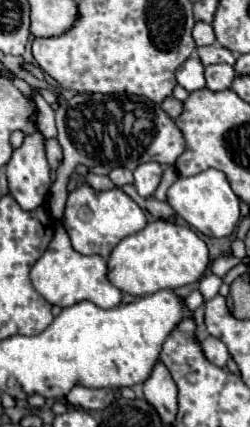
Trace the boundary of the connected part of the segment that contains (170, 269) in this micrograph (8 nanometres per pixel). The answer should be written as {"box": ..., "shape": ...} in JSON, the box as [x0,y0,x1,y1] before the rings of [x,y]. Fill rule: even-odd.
{"box":[108,220,208,296],"shape":[[[156,220],[144,230],[126,236],[112,250],[108,258],[108,280],[126,294],[148,296],[158,290],[174,290],[198,282],[208,264],[208,248],[192,228],[168,220]]]}

